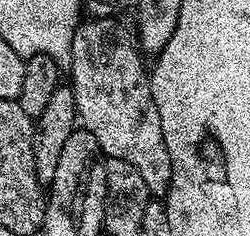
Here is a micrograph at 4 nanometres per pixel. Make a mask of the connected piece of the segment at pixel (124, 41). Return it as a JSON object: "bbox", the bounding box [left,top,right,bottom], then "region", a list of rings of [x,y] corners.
{"bbox":[69,17,175,195],"region":[[[109,17],[87,19],[73,35],[69,84],[75,93],[75,112],[82,128],[91,132],[110,160],[129,163],[153,195],[163,195],[171,187],[175,167],[161,135],[161,115],[153,103],[145,65],[143,69],[144,54],[136,38],[117,22]]]}

